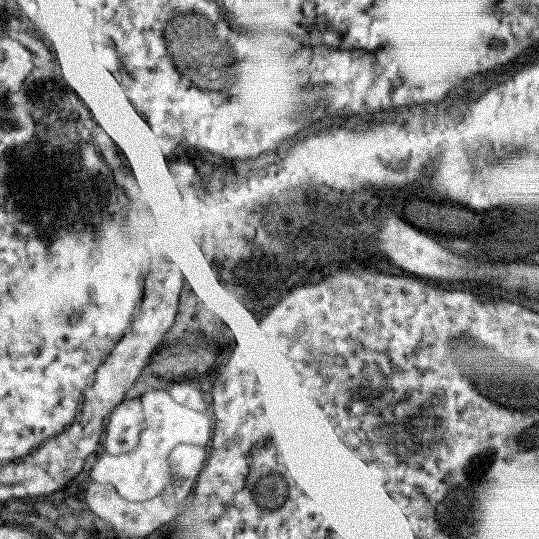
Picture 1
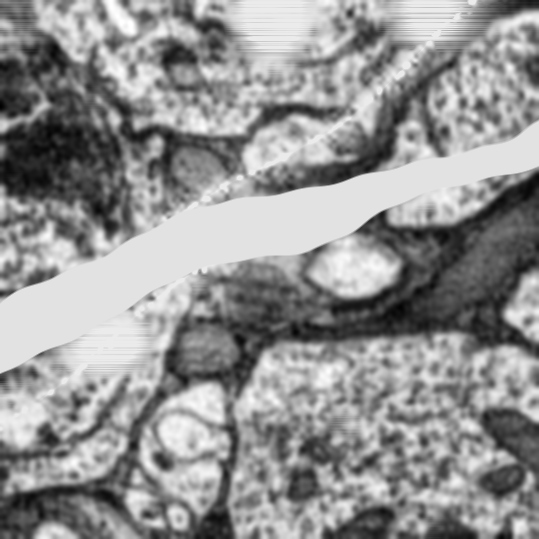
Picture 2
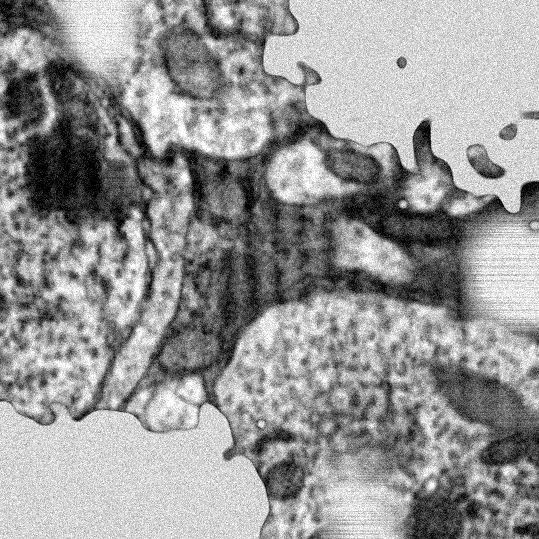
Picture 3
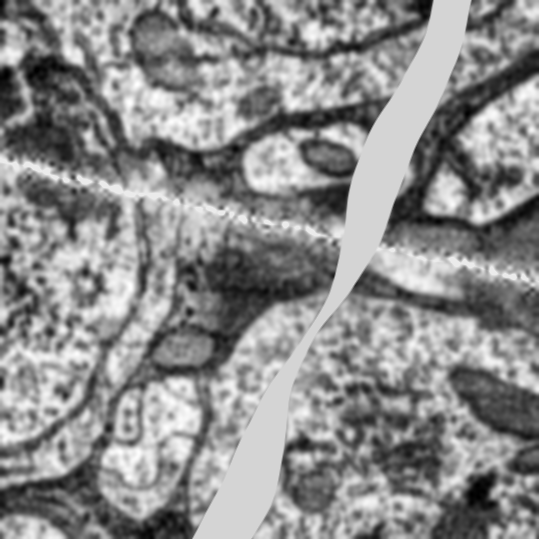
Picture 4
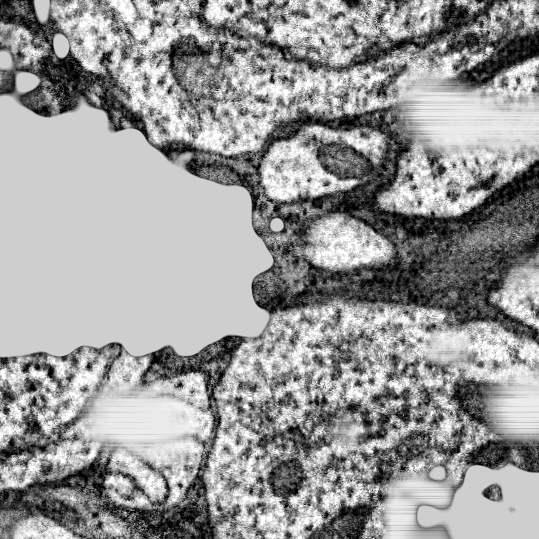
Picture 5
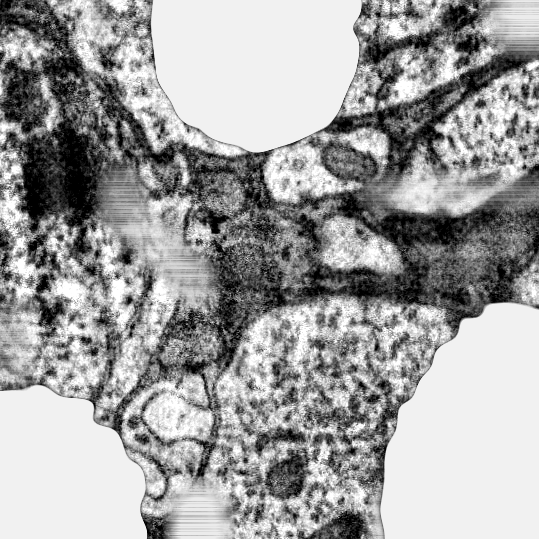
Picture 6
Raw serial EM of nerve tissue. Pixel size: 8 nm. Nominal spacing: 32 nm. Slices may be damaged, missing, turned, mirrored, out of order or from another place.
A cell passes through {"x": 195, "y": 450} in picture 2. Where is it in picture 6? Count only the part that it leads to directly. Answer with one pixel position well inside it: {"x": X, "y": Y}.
{"x": 171, "y": 418}

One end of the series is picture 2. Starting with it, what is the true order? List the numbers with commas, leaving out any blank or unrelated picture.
2, 5, 6, 3, 4, 1

